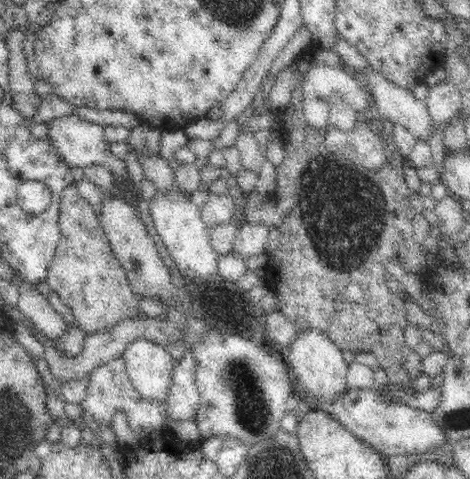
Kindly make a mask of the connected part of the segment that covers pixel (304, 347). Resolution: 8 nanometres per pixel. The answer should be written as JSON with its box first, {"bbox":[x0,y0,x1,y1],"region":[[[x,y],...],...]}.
{"bbox":[289,330,349,405],"region":[[[320,330],[310,332],[300,332],[299,339],[289,348],[290,365],[294,369],[296,379],[300,387],[319,405],[322,403],[336,403],[346,395],[349,387],[347,386],[347,368],[349,367],[343,359],[343,352]]]}

